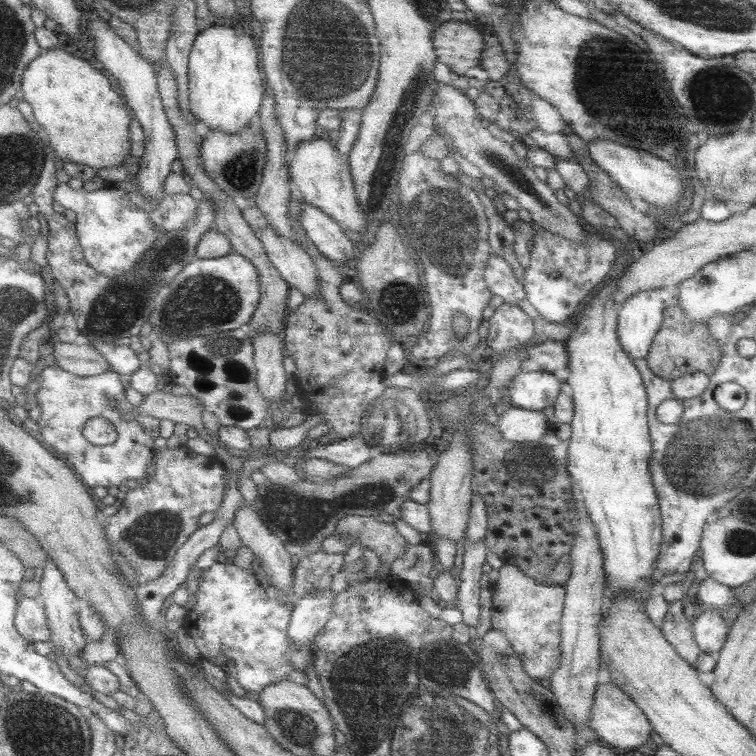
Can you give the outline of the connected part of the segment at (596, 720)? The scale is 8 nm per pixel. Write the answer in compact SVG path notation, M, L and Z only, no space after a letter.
M597 684L593 692L593 706L589 708L589 728L601 738L601 742L619 754L635 752L645 740L651 738L653 730L645 718L645 714L633 704L633 700L619 688L609 684Z

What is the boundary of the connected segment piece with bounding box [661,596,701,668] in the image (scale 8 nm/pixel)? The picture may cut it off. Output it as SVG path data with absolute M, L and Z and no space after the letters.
M683 596L681 600L669 602L669 608L661 620L661 632L665 640L693 668L697 664L697 656L701 654L699 646L693 640L693 630L691 630L695 616L697 616L697 610L693 610L691 602Z

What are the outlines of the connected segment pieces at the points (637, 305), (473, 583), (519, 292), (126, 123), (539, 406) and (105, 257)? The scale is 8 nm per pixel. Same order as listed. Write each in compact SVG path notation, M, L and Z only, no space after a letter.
M655 288L655 290L641 290L631 294L623 304L619 304L619 316L617 316L617 340L621 344L621 348L631 356L631 360L635 358L645 358L651 346L653 336L657 334L657 330L661 328L663 322L663 314L665 308L669 306L677 306L677 294L673 288Z
M485 540L481 542L465 542L465 554L463 554L463 572L461 572L461 588L457 598L457 608L463 614L463 622L469 626L479 626L481 622L481 576L483 566L489 562L489 548Z
M495 254L489 258L485 280L489 284L489 290L495 296L501 296L505 304L517 304L523 300L523 284L517 280L513 268Z
M67 46L41 52L39 58L29 64L21 96L33 106L33 118L39 122L57 160L65 164L85 164L97 172L103 168L129 166L127 160L133 156L133 116L127 110L123 94L113 90L111 76L105 76L87 60L69 54Z
M545 370L517 374L509 386L511 406L529 412L543 412L553 406L557 394L561 394L561 380Z
M67 182L57 186L55 202L77 214L77 232L81 248L85 250L85 258L95 270L103 272L105 276L119 278L121 274L133 274L137 270L137 264L157 244L159 238L159 232L155 232L157 224L151 222L149 212L139 210L129 200L127 192L119 186L87 192L73 190Z

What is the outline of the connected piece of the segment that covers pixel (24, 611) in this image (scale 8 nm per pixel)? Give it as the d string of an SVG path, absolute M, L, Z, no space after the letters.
M21 596L21 606L17 610L17 630L31 642L49 642L53 638L53 630L49 626L49 618L41 600Z

